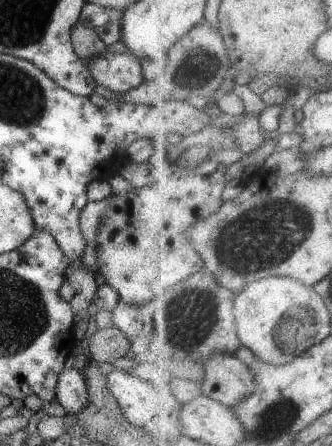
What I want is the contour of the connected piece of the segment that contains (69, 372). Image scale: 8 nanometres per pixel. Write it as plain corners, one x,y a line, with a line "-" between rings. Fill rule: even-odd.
69,366
61,371
56,382
56,402
69,415
76,415
88,403
88,390
84,375

